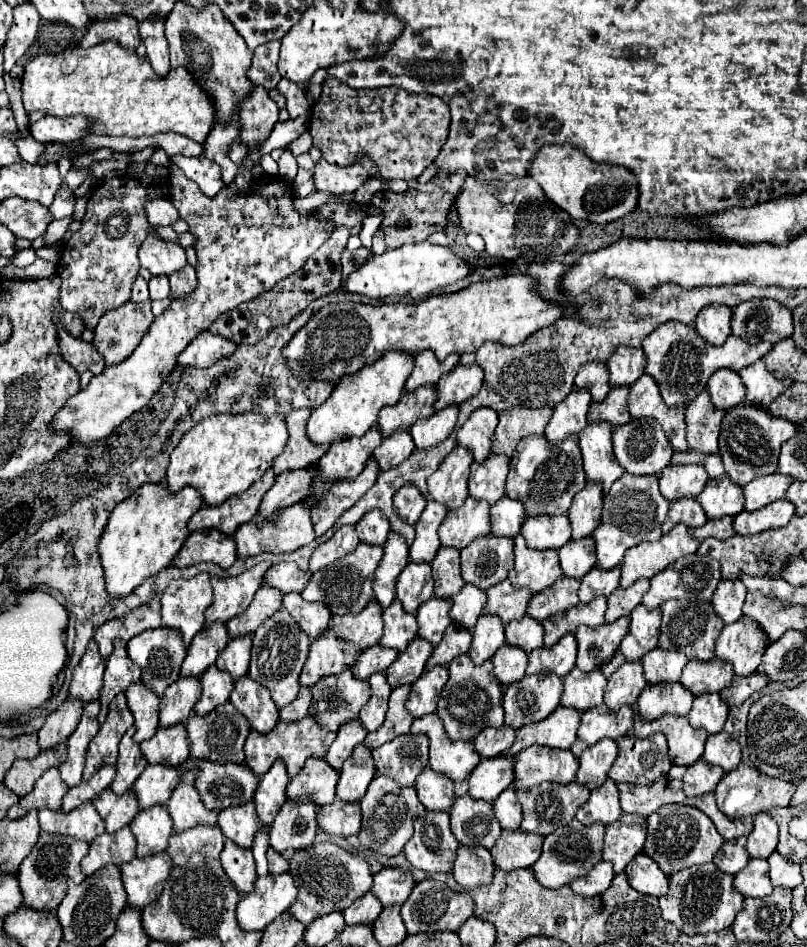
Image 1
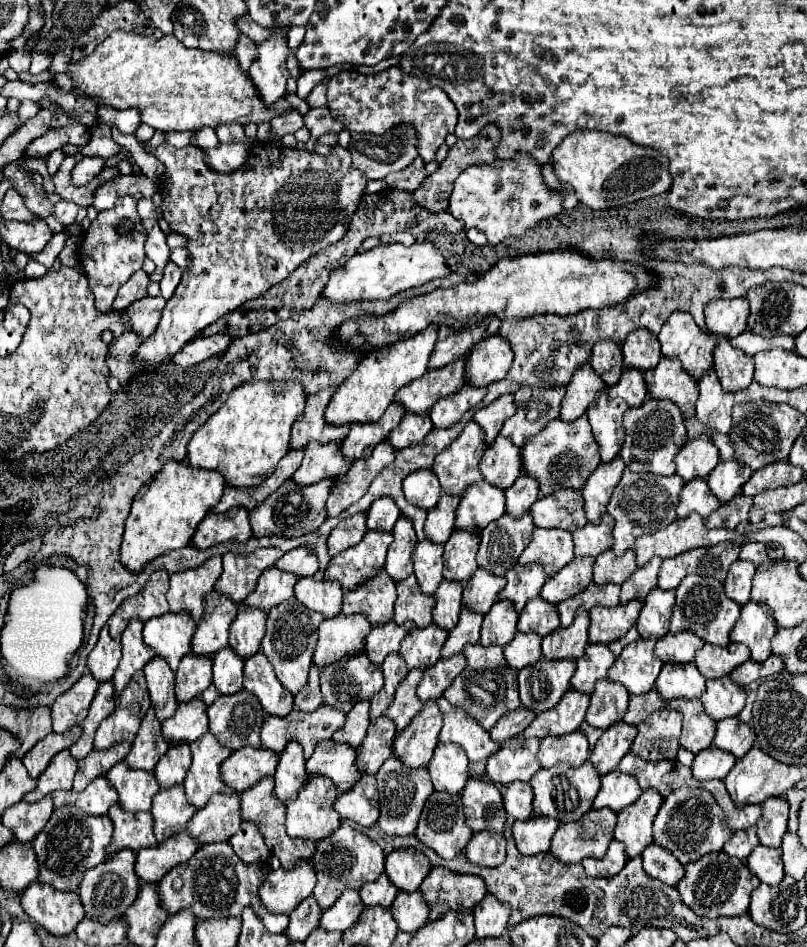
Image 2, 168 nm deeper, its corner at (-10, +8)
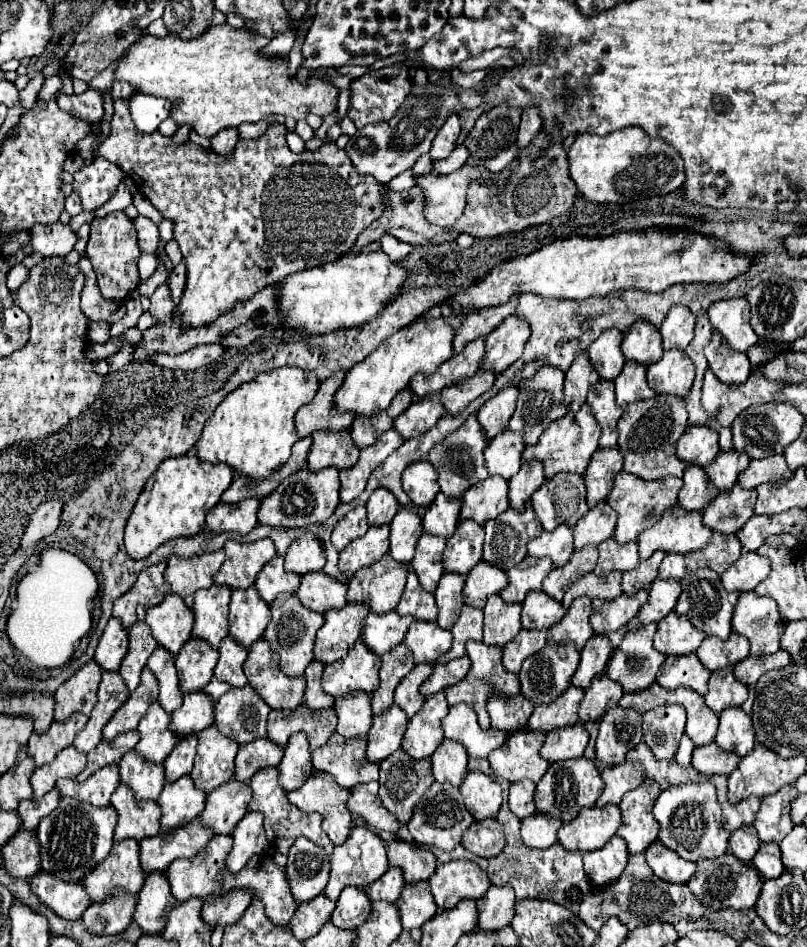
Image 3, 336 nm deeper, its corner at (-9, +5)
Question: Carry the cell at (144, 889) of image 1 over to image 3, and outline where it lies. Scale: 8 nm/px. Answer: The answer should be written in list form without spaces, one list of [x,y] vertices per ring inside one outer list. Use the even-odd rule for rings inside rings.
[[[196,817],[190,825],[174,829],[172,833],[158,833],[156,837],[140,841],[140,865],[144,873],[166,871],[174,859],[194,857],[212,837],[212,829],[202,825],[200,817]]]

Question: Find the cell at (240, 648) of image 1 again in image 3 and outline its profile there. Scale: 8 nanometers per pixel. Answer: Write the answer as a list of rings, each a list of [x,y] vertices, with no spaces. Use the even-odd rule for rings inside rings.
[[[236,589],[232,591],[228,617],[230,617],[230,635],[242,645],[250,647],[256,639],[264,635],[270,617],[270,607],[264,605],[264,601],[260,601],[256,589],[244,589],[244,593]]]

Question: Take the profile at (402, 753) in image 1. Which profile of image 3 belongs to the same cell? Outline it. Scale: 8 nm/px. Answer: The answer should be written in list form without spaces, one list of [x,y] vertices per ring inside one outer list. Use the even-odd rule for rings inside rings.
[[[444,691],[430,695],[422,709],[408,721],[408,729],[402,739],[402,749],[414,759],[430,757],[444,739],[442,719],[448,715],[448,701]]]

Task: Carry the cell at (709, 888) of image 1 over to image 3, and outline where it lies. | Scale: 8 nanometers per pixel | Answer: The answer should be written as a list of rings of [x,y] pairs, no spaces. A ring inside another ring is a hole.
[[[724,853],[718,859],[700,859],[696,873],[690,877],[688,887],[698,897],[700,903],[712,907],[712,909],[750,909],[756,905],[756,899],[760,895],[764,879],[760,877],[758,869],[750,863],[742,863],[740,859],[732,857],[730,853]]]

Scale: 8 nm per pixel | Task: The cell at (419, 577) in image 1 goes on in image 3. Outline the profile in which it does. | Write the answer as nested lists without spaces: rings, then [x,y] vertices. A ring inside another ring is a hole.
[[[424,533],[418,539],[416,553],[414,553],[412,561],[410,561],[414,573],[420,579],[420,585],[430,593],[434,593],[440,577],[444,575],[444,569],[442,569],[444,547],[446,547],[446,539]]]

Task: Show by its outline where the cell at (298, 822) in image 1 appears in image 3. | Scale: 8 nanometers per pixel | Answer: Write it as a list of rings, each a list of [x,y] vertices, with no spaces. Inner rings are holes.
[[[314,771],[312,777],[308,777],[308,781],[300,789],[288,793],[288,801],[292,805],[296,805],[300,811],[304,811],[304,813],[320,813],[322,815],[322,819],[324,819],[322,827],[324,827],[326,835],[330,837],[330,841],[334,845],[342,845],[346,841],[348,833],[350,833],[350,827],[352,827],[352,813],[348,813],[348,807],[346,807],[348,797],[350,797],[350,791],[340,787],[334,781],[334,777],[324,773],[324,771]]]

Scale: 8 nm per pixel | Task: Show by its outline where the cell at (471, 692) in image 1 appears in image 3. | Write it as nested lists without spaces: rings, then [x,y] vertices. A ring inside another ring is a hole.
[[[468,641],[466,651],[468,651],[468,657],[472,659],[472,667],[470,667],[468,675],[460,683],[448,687],[444,693],[448,697],[450,707],[458,705],[458,703],[468,703],[476,711],[480,727],[490,729],[490,717],[486,711],[488,697],[490,695],[516,695],[516,693],[520,693],[520,681],[518,681],[518,675],[512,675],[504,669],[500,647],[492,647],[492,645],[486,645],[482,641]]]

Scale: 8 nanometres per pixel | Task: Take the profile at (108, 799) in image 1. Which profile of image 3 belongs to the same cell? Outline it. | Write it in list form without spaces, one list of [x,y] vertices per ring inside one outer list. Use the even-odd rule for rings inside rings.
[[[132,749],[120,761],[120,781],[134,791],[136,799],[156,801],[166,781],[164,767],[152,765],[152,761],[144,761],[136,749]]]

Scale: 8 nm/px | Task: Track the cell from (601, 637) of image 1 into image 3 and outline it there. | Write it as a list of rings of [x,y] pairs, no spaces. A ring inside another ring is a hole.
[[[640,589],[634,595],[620,595],[612,601],[604,601],[604,599],[592,599],[592,629],[598,635],[610,633],[620,629],[622,625],[626,625],[638,611],[640,607],[646,603],[648,599],[648,591]]]

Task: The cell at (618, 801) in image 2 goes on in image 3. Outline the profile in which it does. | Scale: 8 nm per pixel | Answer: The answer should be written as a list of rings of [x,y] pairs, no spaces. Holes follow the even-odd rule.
[[[626,761],[622,765],[604,767],[602,769],[602,779],[604,779],[606,787],[596,801],[596,807],[604,807],[606,803],[618,805],[620,799],[624,797],[624,793],[636,789],[644,781],[644,775],[640,771],[640,765]]]

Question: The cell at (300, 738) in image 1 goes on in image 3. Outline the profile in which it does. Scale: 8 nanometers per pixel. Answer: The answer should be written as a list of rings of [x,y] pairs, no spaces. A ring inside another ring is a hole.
[[[304,703],[294,711],[270,711],[268,717],[268,739],[276,745],[284,747],[292,733],[304,731],[310,739],[310,749],[326,745],[328,737],[336,729],[336,713],[334,709],[312,711]]]

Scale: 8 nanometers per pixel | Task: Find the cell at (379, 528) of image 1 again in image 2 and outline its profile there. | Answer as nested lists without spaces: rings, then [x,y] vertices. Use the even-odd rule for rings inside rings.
[[[383,496],[379,500],[375,500],[367,512],[367,528],[369,530],[381,530],[381,532],[391,532],[395,522],[399,520],[401,512],[397,508],[397,504]]]

